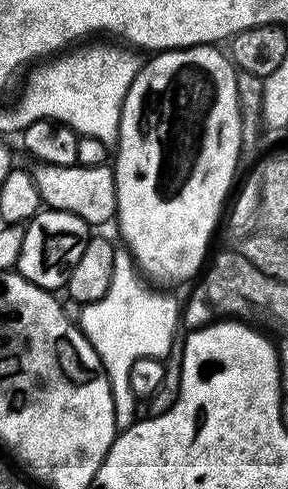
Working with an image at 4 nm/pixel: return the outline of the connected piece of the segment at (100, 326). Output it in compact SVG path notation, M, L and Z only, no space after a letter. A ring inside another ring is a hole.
M117 251L115 267L111 271L111 287L107 287L107 295L82 307L79 328L91 343L91 347L95 347L111 383L118 430L130 429L139 417L139 401L133 396L129 382L132 363L144 357L164 359L178 336L179 301L165 293L168 292L154 287L142 276L128 252Z

